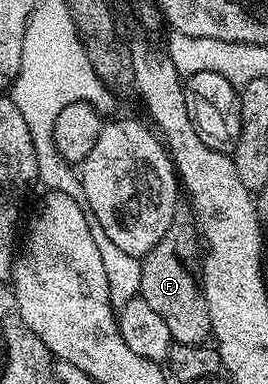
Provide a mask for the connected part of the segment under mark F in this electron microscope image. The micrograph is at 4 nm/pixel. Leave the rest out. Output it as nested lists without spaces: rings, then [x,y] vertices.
[[[186,208],[175,209],[168,232],[164,232],[156,248],[149,250],[142,258],[140,297],[148,300],[148,305],[164,320],[164,324],[168,324],[168,332],[174,342],[200,346],[211,337],[211,333],[208,304],[202,295],[200,278],[195,270],[198,246],[200,254],[200,235],[193,213]]]

